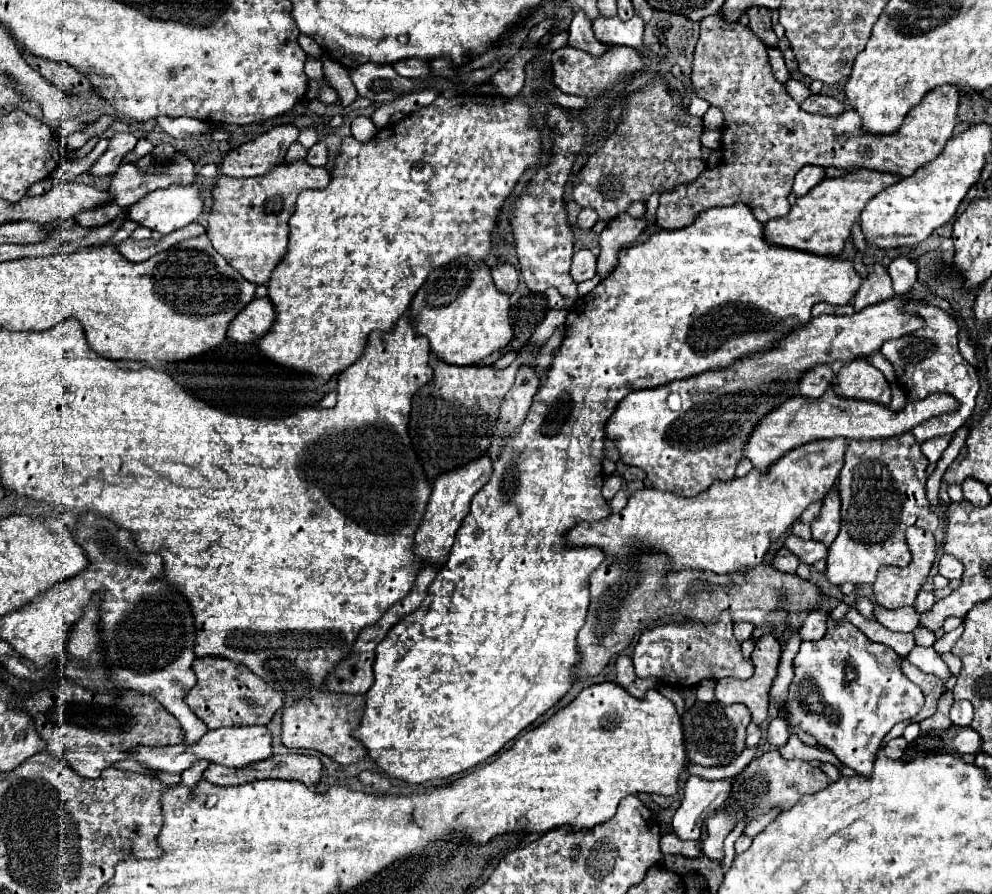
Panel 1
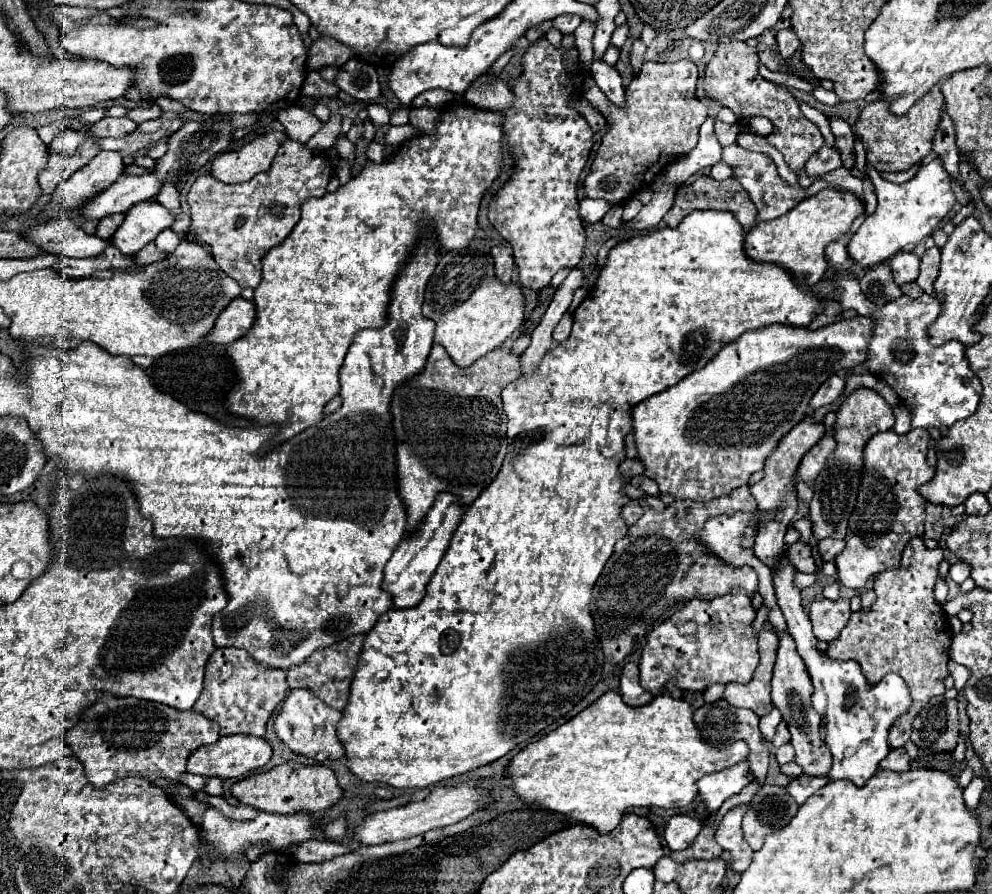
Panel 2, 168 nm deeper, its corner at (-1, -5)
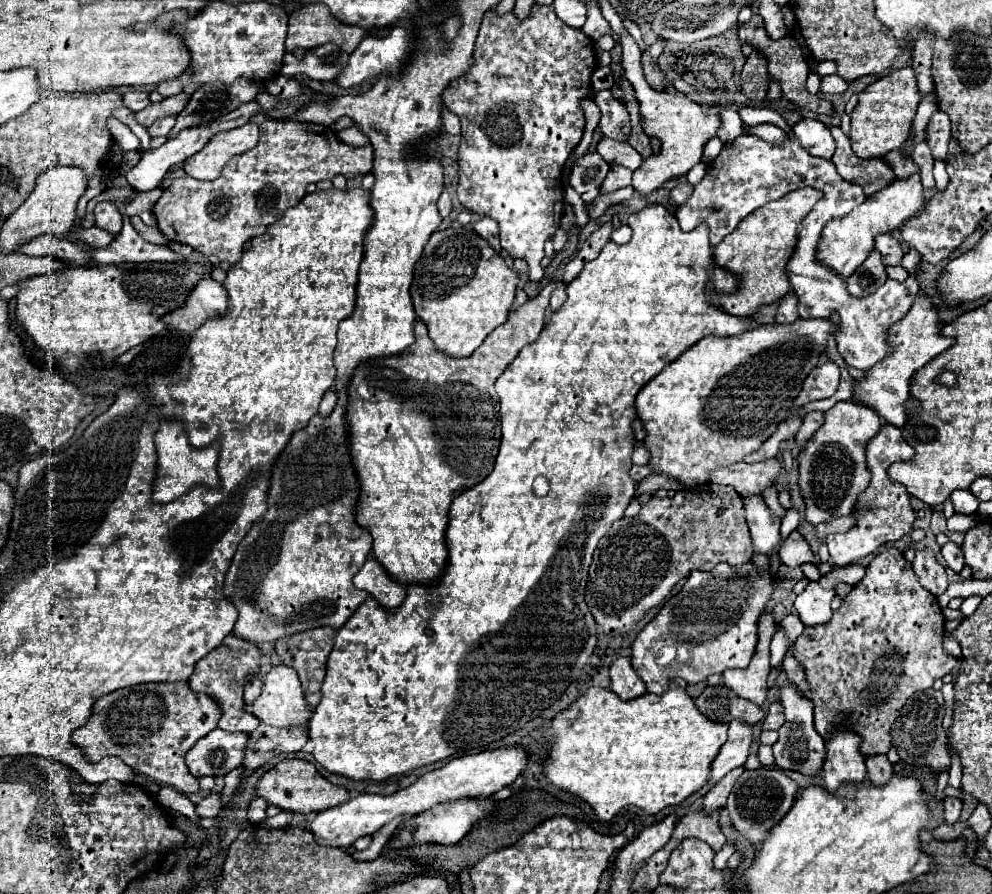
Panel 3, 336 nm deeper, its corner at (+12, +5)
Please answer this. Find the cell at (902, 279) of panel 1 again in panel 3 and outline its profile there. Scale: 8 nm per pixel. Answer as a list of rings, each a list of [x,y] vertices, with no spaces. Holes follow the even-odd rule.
[[[878,235],[876,237],[876,249],[882,253],[884,265],[900,265],[904,251],[902,243],[894,235]]]

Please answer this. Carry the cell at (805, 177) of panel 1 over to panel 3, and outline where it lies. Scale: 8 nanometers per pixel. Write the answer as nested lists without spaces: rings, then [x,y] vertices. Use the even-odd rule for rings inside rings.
[[[802,119],[794,129],[794,137],[798,143],[814,157],[830,159],[834,155],[834,139],[830,137],[828,127],[818,119]]]

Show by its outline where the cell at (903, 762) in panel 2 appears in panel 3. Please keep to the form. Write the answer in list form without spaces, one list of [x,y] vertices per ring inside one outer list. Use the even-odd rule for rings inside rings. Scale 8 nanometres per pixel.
[[[874,755],[874,757],[866,757],[866,769],[868,769],[868,779],[874,785],[884,785],[888,783],[890,775],[892,775],[892,763],[888,761],[886,755]]]

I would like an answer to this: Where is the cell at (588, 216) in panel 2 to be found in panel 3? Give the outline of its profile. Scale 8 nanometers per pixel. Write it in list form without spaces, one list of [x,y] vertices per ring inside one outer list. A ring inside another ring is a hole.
[[[612,167],[612,171],[606,175],[604,183],[602,183],[602,189],[600,189],[600,195],[608,195],[608,193],[614,193],[622,187],[628,187],[632,183],[632,171],[626,169],[626,167]]]

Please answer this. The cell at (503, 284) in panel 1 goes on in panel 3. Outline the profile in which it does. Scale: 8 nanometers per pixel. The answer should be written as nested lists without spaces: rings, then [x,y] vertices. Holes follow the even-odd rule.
[[[482,217],[480,221],[476,221],[474,231],[476,231],[482,239],[486,239],[486,241],[490,243],[490,247],[492,247],[496,253],[502,251],[500,241],[498,241],[498,225],[496,225],[494,219],[490,219],[490,217]]]

